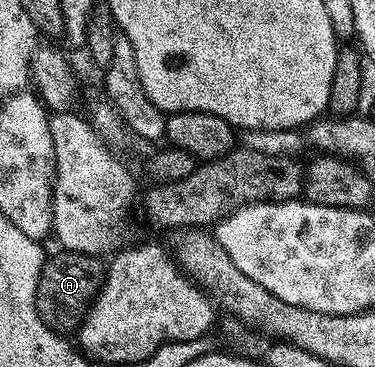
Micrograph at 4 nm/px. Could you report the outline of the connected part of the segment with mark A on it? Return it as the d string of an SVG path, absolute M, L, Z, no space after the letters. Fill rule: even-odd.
M59 253L53 258L51 255L42 268L36 289L36 310L51 330L68 336L71 335L71 330L73 333L79 327L85 314L91 309L100 293L100 287L104 285L106 270L101 259L91 254Z

